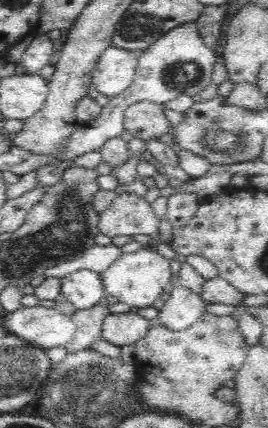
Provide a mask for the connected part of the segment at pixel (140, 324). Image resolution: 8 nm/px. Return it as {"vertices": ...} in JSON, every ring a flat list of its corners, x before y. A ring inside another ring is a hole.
{"vertices":[[135,312,108,314,102,324,101,338,122,347,123,345,135,345,142,339,152,327,150,320]]}

